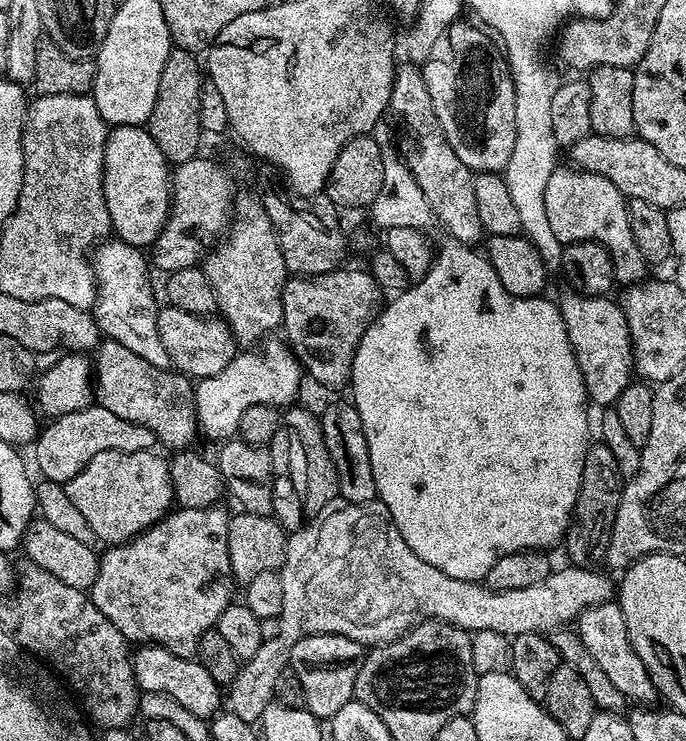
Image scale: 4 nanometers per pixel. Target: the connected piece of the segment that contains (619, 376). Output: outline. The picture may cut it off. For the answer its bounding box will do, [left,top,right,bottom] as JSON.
[558,290,634,405]

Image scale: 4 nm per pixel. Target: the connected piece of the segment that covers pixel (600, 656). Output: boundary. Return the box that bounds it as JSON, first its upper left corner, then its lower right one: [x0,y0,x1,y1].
[575,602,658,706]

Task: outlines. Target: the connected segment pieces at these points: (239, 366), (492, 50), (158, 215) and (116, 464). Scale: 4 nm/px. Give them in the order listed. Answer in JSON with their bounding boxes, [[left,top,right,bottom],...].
[[195,338,302,442],[422,23,516,174],[104,124,172,250],[64,450,173,546]]

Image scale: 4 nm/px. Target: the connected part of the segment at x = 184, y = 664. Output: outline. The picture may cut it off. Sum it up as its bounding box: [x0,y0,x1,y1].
[134,643,222,718]

